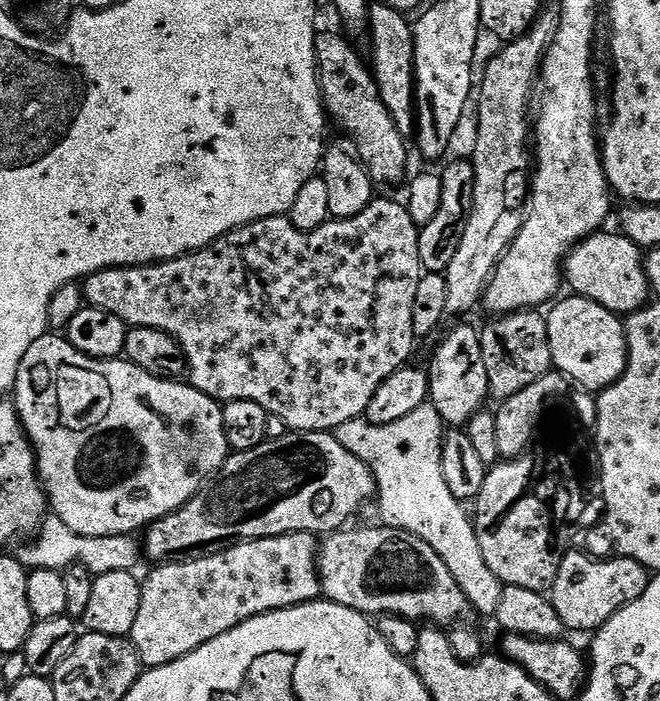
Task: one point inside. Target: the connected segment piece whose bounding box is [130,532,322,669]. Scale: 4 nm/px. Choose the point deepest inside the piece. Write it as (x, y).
(183, 605)

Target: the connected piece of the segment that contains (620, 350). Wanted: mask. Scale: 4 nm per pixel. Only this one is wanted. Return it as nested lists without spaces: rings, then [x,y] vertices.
[[[568,294],[565,300],[559,300],[551,305],[552,313],[549,311],[546,316],[552,367],[573,385],[580,384],[576,386],[583,391],[599,394],[618,382],[628,365],[624,320],[585,296]]]

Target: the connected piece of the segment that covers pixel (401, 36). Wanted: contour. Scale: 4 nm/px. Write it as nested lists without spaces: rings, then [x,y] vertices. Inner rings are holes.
[[[376,2],[370,8],[370,23],[368,25],[367,35],[372,36],[372,60],[370,56],[370,67],[372,76],[376,79],[378,90],[382,94],[382,102],[386,102],[386,110],[390,110],[390,118],[394,118],[394,126],[398,126],[398,130],[406,138],[412,138],[416,135],[416,71],[414,70],[414,34],[412,33],[412,24],[409,17],[405,13],[394,10],[390,6],[386,6],[382,2]]]

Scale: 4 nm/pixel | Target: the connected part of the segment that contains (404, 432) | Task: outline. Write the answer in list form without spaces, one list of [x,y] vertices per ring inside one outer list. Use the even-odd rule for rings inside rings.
[[[432,403],[418,406],[414,414],[406,414],[406,418],[398,418],[398,422],[386,426],[371,424],[367,418],[347,420],[336,428],[334,435],[350,454],[371,468],[380,500],[379,523],[422,538],[422,542],[429,544],[434,554],[446,562],[446,570],[450,570],[454,582],[462,586],[462,594],[466,594],[469,605],[488,618],[495,617],[498,598],[502,598],[505,585],[500,583],[494,570],[486,566],[486,558],[482,558],[469,509],[467,512],[464,509],[467,507],[450,494],[450,486],[446,486],[446,478],[442,478],[446,425]]]

